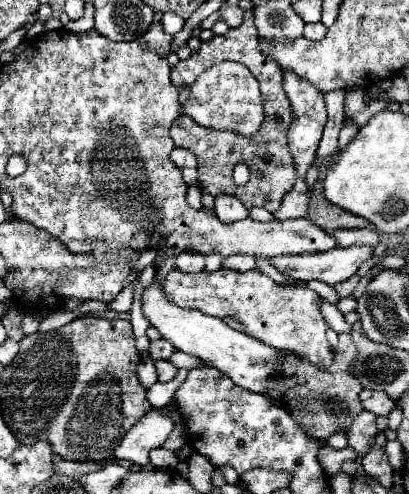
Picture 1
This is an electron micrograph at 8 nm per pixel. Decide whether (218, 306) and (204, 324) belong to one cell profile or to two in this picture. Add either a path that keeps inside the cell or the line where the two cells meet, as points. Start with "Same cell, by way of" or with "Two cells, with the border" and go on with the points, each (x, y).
Two cells, with the border (163, 286), (164, 295), (174, 305), (184, 309), (197, 309), (202, 311), (202, 313), (207, 313), (224, 320)

